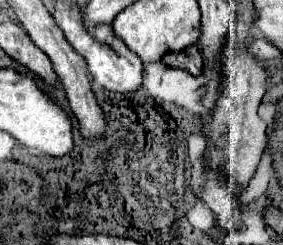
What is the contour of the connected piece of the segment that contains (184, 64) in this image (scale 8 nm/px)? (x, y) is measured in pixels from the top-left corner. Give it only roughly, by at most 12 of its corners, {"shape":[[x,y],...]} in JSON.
{"shape":[[196,46],[168,54],[162,62],[184,68],[192,76],[202,74],[202,56]]}

